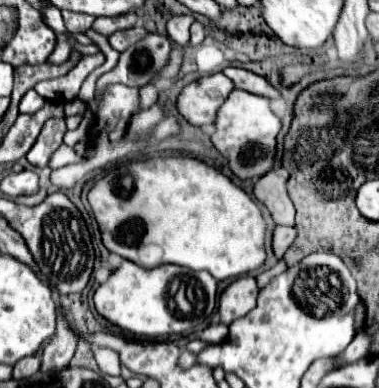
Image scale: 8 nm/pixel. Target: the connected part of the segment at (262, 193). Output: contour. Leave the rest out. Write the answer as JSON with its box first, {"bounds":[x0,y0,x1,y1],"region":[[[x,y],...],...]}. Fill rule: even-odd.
{"bounds":[253,168,295,226],"region":[[[271,168],[271,172],[267,172],[267,176],[263,176],[255,182],[253,194],[271,212],[271,218],[275,224],[293,226],[295,208],[285,190],[285,182],[287,182],[287,172],[283,172],[283,170],[279,172],[277,168]]]}

